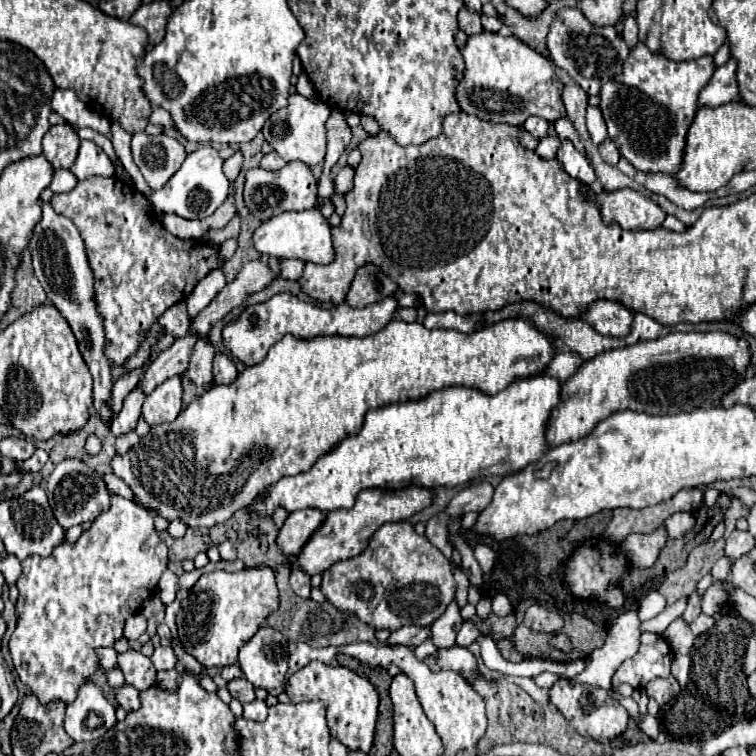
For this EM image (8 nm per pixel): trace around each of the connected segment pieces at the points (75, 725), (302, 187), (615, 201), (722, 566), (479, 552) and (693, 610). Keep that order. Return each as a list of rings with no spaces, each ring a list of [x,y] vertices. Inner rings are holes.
[[[92,682],[82,686],[78,698],[66,706],[64,728],[74,742],[90,742],[102,738],[116,722],[116,708]]]
[[[288,162],[282,170],[270,172],[264,168],[250,168],[244,176],[244,206],[258,220],[278,216],[286,210],[310,210],[316,202],[316,180],[310,168],[302,162]]]
[[[636,190],[596,194],[606,224],[616,222],[622,230],[656,230],[666,220],[666,212]]]
[[[722,556],[722,558],[720,558],[716,564],[714,564],[714,568],[712,568],[714,582],[716,582],[716,580],[726,578],[726,576],[730,574],[730,570],[732,570],[732,560],[730,560],[730,558],[726,558],[726,556]]]
[[[480,544],[480,546],[474,548],[474,554],[476,554],[476,560],[478,560],[480,568],[482,568],[484,572],[490,572],[490,568],[492,568],[492,564],[494,564],[494,558],[496,558],[494,550],[488,548],[488,546],[484,546],[484,544]]]
[[[692,592],[692,594],[690,594],[690,600],[688,600],[688,608],[686,608],[686,612],[682,614],[684,620],[686,620],[686,622],[692,622],[692,620],[700,614],[700,606],[702,606],[702,596],[700,596],[698,592]]]

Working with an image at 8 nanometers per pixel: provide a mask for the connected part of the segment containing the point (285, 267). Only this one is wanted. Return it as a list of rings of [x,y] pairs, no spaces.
[[[280,260],[280,276],[286,280],[298,280],[302,274],[304,262],[300,260]]]

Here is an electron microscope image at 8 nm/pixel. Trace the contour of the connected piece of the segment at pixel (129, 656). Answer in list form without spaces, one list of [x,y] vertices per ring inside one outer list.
[[[130,650],[124,654],[118,654],[118,666],[124,672],[126,684],[138,690],[148,690],[156,682],[156,668],[152,660],[146,658],[142,652]]]

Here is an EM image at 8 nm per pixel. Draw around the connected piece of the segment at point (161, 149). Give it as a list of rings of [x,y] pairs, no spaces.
[[[138,132],[132,138],[132,156],[148,186],[160,190],[178,172],[186,152],[174,138],[164,134],[146,136],[144,132]]]

